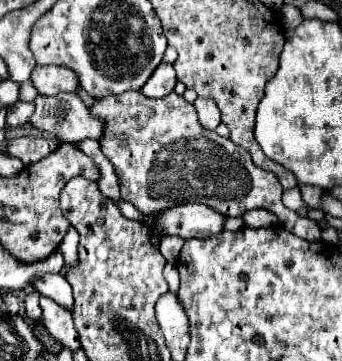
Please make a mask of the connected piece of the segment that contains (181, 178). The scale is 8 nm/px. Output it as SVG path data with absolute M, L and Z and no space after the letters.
M129 90L127 94L95 100L95 104L91 106L91 116L103 120L105 124L99 144L101 152L107 156L107 160L115 168L115 174L119 176L121 198L131 202L141 214L155 214L181 202L205 202L205 206L217 210L223 216L241 216L247 210L265 208L277 214L285 226L291 224L291 232L299 238L305 238L309 242L321 242L321 228L317 222L301 218L297 212L283 206L283 188L279 180L271 172L257 168L245 148L235 146L233 140L221 138L217 132L205 130L197 118L195 106L189 104L183 96L173 92L165 98L153 100L145 98L139 90Z

